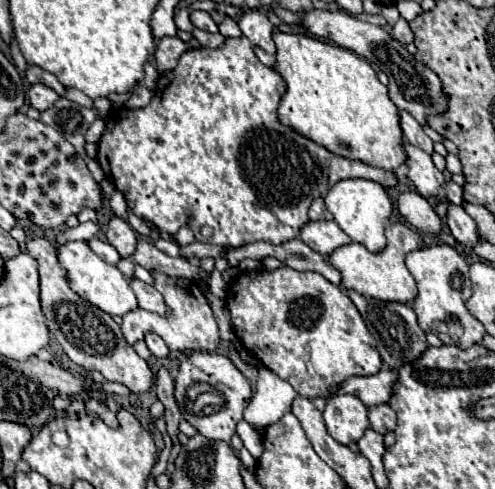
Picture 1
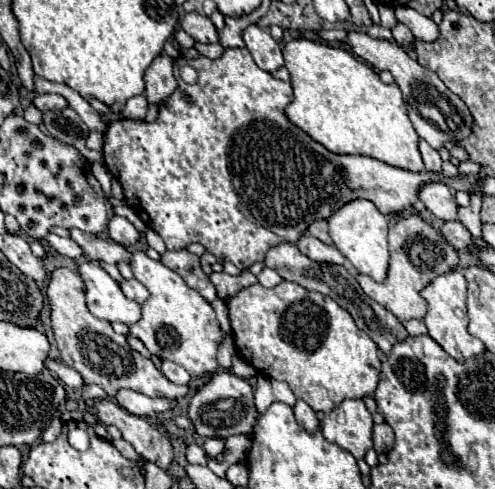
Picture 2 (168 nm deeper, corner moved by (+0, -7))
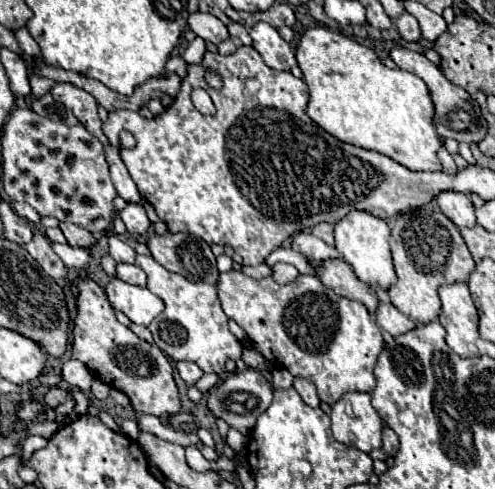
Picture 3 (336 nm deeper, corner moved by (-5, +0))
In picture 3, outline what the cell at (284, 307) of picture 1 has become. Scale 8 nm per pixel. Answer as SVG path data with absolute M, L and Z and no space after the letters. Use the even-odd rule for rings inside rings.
M227 271L219 275L217 295L225 315L245 329L253 347L261 351L267 361L285 367L291 375L311 379L317 385L321 401L333 405L345 393L371 393L375 389L373 367L383 349L383 337L379 325L363 303L335 295L333 289L325 287L315 275L299 275L293 283L279 285L273 281L273 277L257 281L253 277L243 275L241 271Z

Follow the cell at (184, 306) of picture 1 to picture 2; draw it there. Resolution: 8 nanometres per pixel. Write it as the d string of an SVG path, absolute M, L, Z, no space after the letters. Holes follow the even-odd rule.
M134 252L130 268L136 280L140 280L148 288L150 298L142 306L142 318L130 326L128 336L142 340L152 356L180 364L190 376L202 376L208 372L212 374L218 368L216 350L222 342L222 332L212 306L196 290L192 290L180 274L176 274L162 262L148 258L146 252ZM164 326L166 336L160 332Z

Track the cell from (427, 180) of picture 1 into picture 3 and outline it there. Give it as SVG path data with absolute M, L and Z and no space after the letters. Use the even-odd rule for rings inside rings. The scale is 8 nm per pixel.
M445 191L437 195L437 203L441 205L441 211L461 229L461 227L475 227L475 207L465 193L455 193L455 191Z

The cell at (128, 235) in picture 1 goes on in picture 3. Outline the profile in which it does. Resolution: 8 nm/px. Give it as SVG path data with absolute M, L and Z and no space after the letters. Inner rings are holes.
M127 203L127 207L119 215L121 215L121 219L123 219L123 223L131 235L147 233L147 229L151 227L151 221L149 221L149 217L141 205Z

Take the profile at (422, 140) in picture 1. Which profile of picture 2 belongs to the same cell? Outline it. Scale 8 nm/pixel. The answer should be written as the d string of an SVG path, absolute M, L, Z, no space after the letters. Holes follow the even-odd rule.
M424 140L418 142L418 148L420 148L420 154L422 154L422 160L424 160L424 166L426 166L426 172L432 172L432 174L442 174L440 166L442 166L442 158L440 154L430 146L426 144Z

